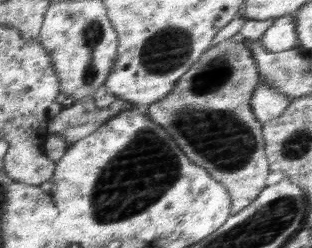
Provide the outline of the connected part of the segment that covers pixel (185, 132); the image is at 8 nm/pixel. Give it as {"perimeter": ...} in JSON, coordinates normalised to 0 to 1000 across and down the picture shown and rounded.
{"perimeter":[[[763,133],[651,214],[542,387],[465,427],[481,472],[571,573],[612,653],[660,673],[696,734],[740,766],[753,863],[824,806],[862,702],[856,621],[843,613],[840,496],[817,484],[801,427],[830,323],[837,290],[804,185]]]}

